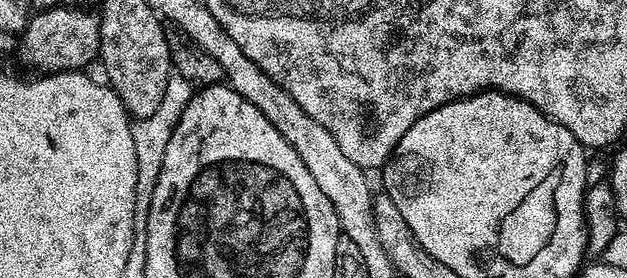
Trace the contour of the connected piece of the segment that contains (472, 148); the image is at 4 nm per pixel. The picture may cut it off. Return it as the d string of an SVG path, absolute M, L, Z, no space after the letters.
M478 91L476 95L468 95L465 99L456 99L423 117L419 117L419 121L415 121L415 125L411 125L411 129L407 129L407 133L403 133L399 145L395 145L395 149L385 162L380 175L382 174L381 179L385 182L384 194L391 197L395 209L399 209L403 221L407 221L411 233L417 238L417 243L428 255L467 257L471 253L479 253L481 247L489 245L489 231L505 231L505 222L503 222L505 215L515 213L519 209L517 199L521 199L521 191L529 191L529 183L545 183L545 171L551 169L553 165L557 165L563 157L565 157L565 204L571 209L576 208L582 202L586 191L586 188L581 185L581 181L587 177L585 155L587 155L586 148L581 146L578 139L571 137L571 133L567 133L563 129L563 125L551 121L527 101L517 99L514 95L504 95L502 91Z

